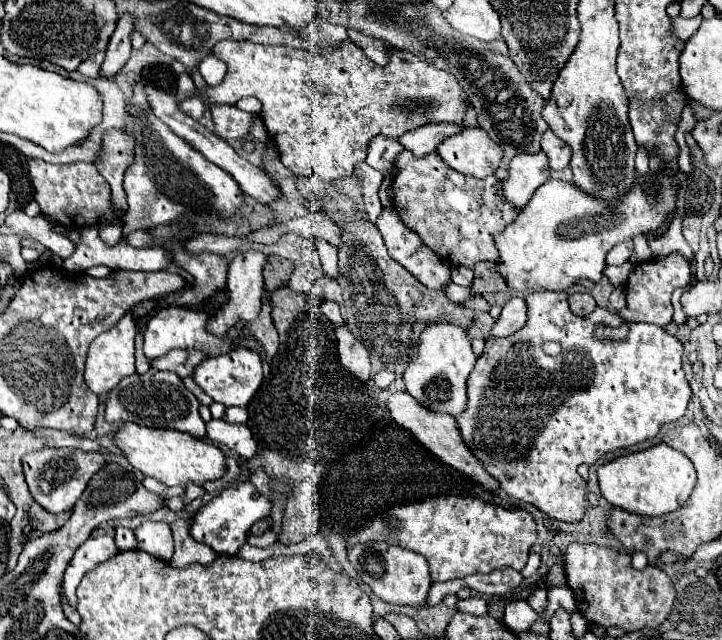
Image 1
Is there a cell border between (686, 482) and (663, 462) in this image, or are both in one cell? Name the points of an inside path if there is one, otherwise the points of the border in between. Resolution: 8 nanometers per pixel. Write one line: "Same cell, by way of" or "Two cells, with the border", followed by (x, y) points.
Same cell, by way of (670, 479)

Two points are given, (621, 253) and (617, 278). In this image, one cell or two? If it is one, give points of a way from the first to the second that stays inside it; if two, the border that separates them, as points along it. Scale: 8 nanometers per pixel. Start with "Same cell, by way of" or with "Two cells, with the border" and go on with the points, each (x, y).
Two cells, with the border (606, 265), (621, 266), (625, 263), (633, 261)

